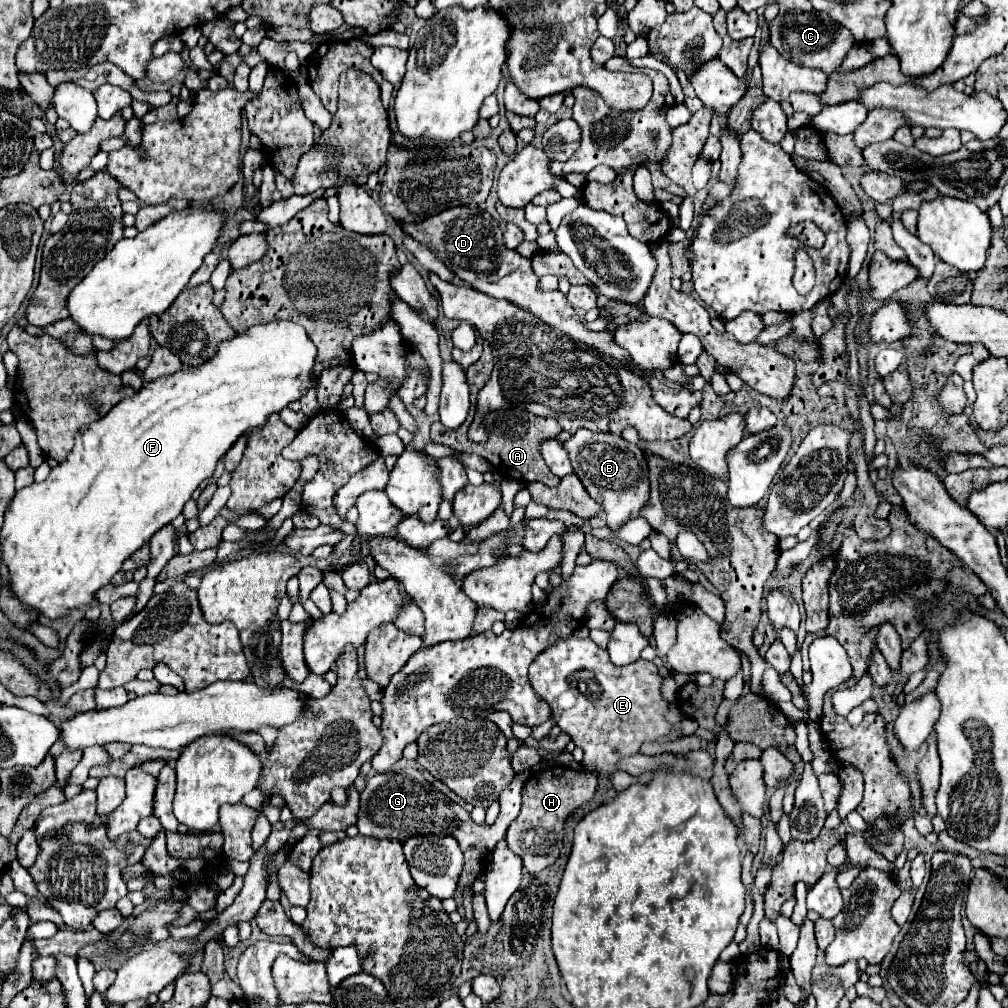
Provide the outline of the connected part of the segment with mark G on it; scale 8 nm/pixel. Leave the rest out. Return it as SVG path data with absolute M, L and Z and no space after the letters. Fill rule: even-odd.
M404 768L398 772L390 770L384 774L376 774L366 780L366 786L360 792L360 810L358 810L356 826L358 826L360 834L364 834L364 836L392 838L392 840L400 840L400 842L404 842L410 836L424 836L424 834L432 834L432 832L442 832L442 834L454 836L464 852L464 862L466 862L466 868L462 870L460 882L458 882L458 888L462 890L464 886L472 886L472 882L476 878L480 878L480 872L484 866L482 858L488 852L492 852L492 848L498 844L498 840L504 838L508 824L520 814L521 790L528 776L530 776L530 772L516 774L511 784L501 792L498 798L500 804L498 820L492 826L488 826L488 824L476 824L464 806L460 806L448 798L450 790L440 780L430 776L426 770Z

